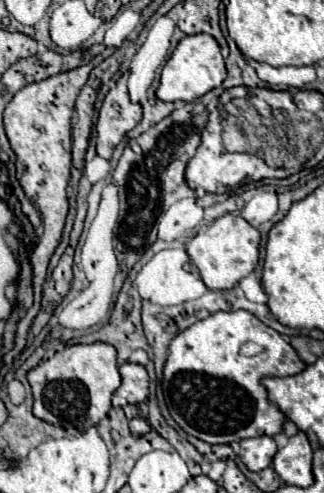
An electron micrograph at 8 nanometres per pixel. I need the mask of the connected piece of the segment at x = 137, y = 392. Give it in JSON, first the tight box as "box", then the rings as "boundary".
{"box":[118,362,148,404],"boundary":[[[126,362],[120,366],[122,384],[118,388],[118,394],[126,398],[130,404],[146,402],[148,398],[148,372],[142,364]]]}

